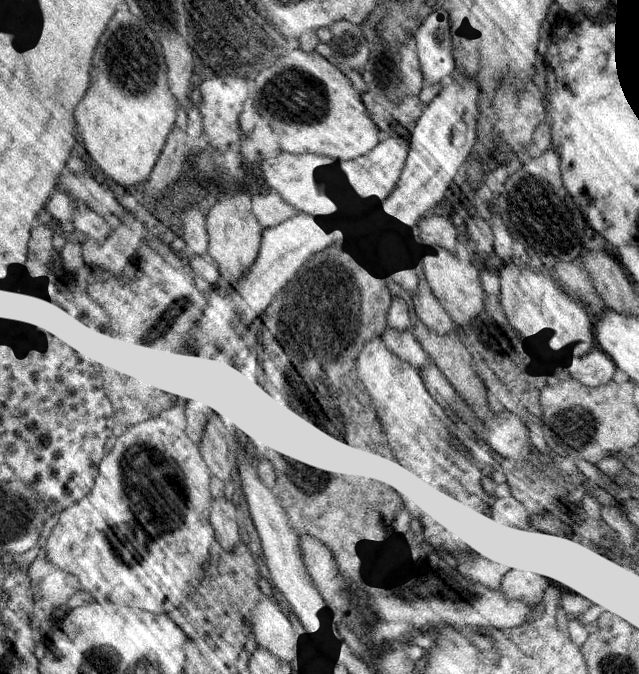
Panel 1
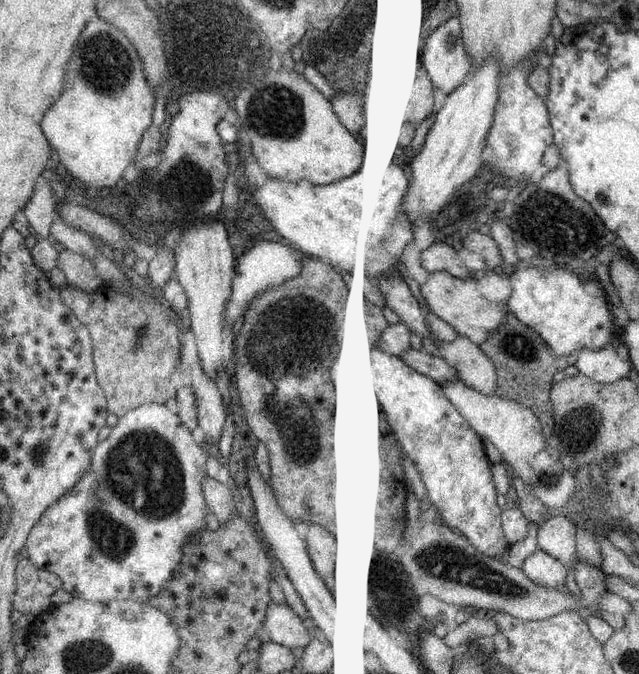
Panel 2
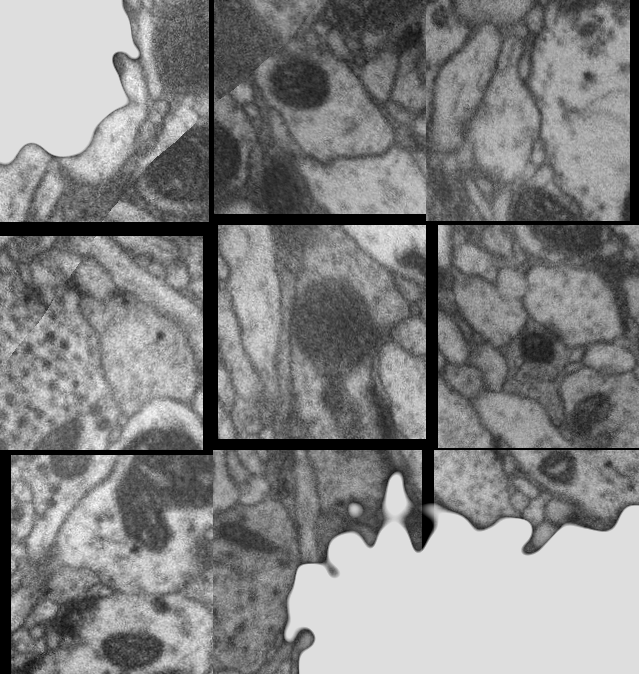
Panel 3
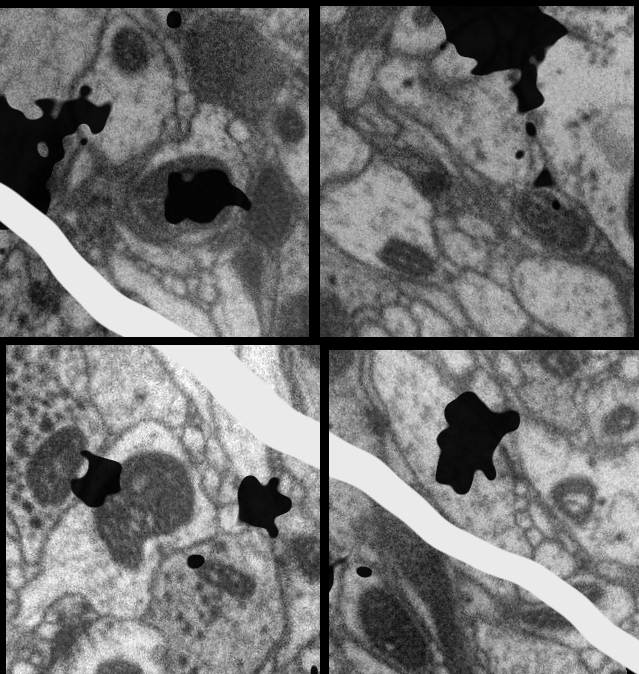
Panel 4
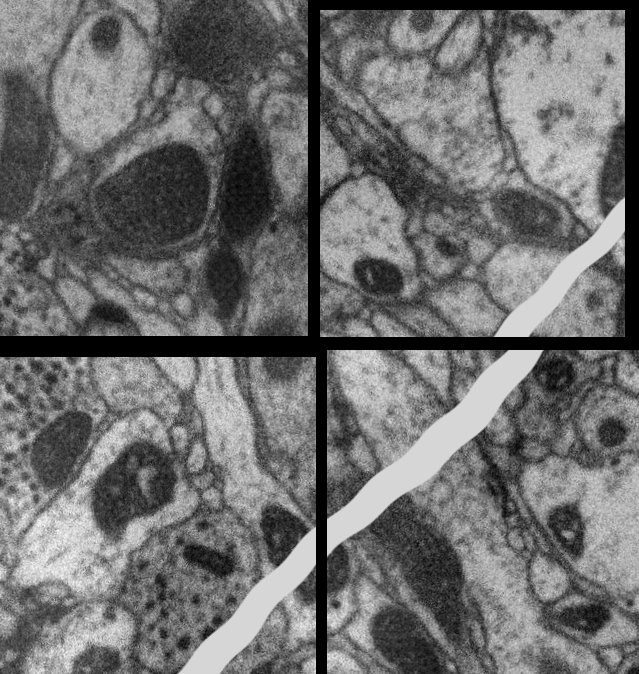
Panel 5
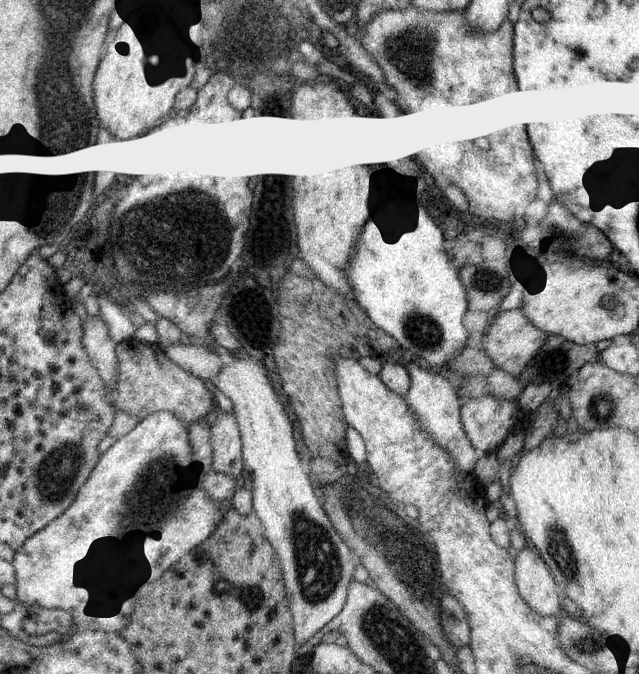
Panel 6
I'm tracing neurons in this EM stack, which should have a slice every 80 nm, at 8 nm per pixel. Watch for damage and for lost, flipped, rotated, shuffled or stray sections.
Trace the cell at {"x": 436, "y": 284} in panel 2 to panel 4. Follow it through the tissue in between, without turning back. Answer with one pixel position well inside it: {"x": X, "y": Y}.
{"x": 493, "y": 311}

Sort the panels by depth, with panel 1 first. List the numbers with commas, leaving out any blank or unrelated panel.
1, 2, 3, 4, 5, 6

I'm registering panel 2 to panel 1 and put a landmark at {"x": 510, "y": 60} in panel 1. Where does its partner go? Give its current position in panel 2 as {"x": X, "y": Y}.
{"x": 517, "y": 79}

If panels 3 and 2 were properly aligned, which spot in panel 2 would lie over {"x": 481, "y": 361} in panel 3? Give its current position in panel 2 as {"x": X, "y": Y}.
{"x": 467, "y": 358}

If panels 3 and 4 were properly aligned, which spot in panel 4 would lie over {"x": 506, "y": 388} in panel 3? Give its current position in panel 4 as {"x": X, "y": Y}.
{"x": 514, "y": 396}

